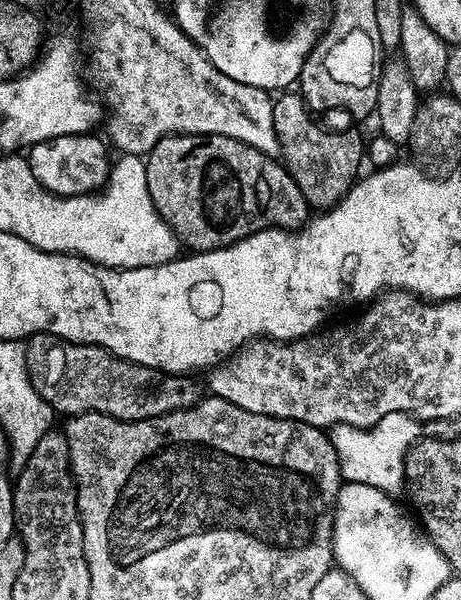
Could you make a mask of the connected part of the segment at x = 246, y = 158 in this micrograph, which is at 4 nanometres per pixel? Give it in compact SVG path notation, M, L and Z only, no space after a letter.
M166 135L145 156L147 164L147 184L149 185L149 197L153 197L153 205L157 213L169 225L169 229L179 238L180 244L192 252L216 251L219 247L228 247L229 244L244 239L253 231L263 231L267 227L282 227L285 231L293 231L303 226L309 218L309 208L301 189L297 189L297 181L293 181L287 168L278 158L261 153L253 149L253 145L245 145L233 137L224 135Z

